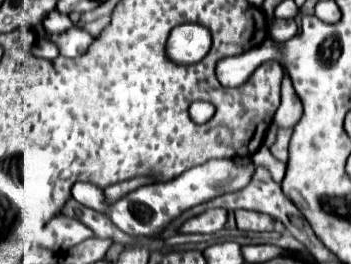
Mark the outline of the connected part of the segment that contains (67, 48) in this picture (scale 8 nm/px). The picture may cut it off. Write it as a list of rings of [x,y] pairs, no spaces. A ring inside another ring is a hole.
[[[37,24],[35,32],[39,38],[45,38],[45,40],[51,40],[53,44],[57,44],[59,54],[67,56],[67,58],[81,56],[89,48],[89,42],[93,42],[93,36],[89,32],[85,32],[83,28],[71,28],[61,34],[49,34],[43,28],[43,24]]]

